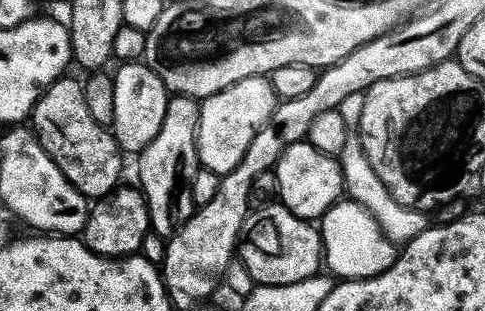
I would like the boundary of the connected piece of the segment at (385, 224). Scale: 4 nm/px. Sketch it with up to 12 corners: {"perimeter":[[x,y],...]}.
{"perimeter":[[365,91],[336,108],[346,129],[344,191],[377,218],[391,242],[426,230],[428,215],[398,201],[366,156]]}

